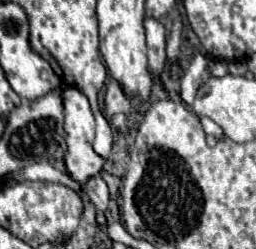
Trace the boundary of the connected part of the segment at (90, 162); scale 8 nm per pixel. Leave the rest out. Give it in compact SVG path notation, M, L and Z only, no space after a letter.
M63 87L61 99L63 99L63 115L65 115L63 127L65 127L65 145L67 145L63 163L65 163L65 169L67 169L67 175L83 187L89 177L93 177L101 171L101 167L105 165L105 159L101 155L97 155L91 147L93 137L95 137L95 119L91 115L91 107L89 107L87 97L73 87Z

